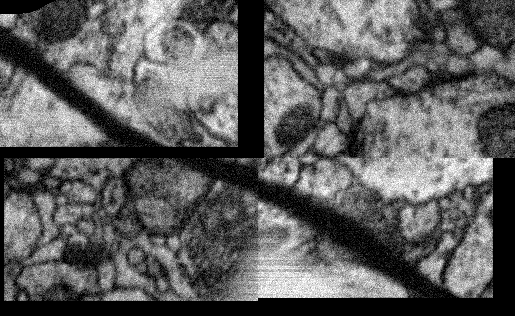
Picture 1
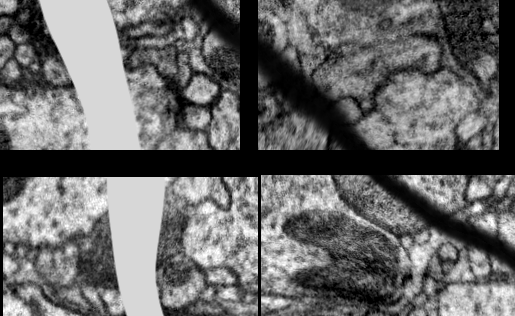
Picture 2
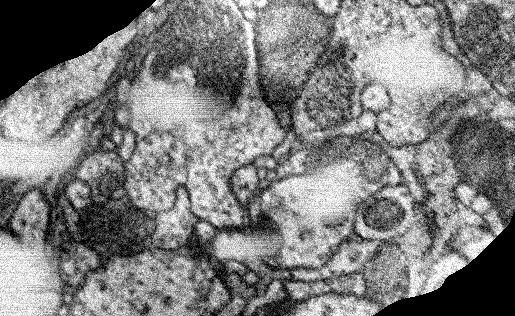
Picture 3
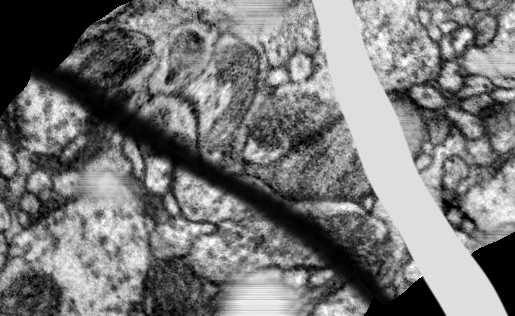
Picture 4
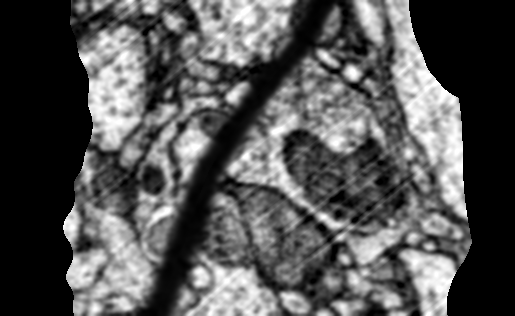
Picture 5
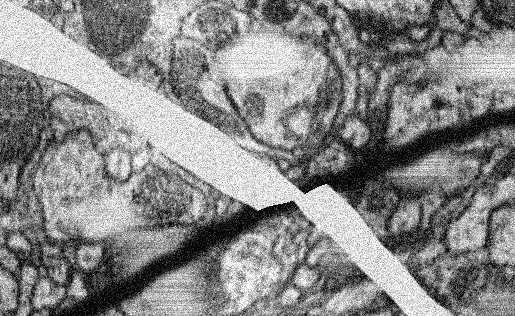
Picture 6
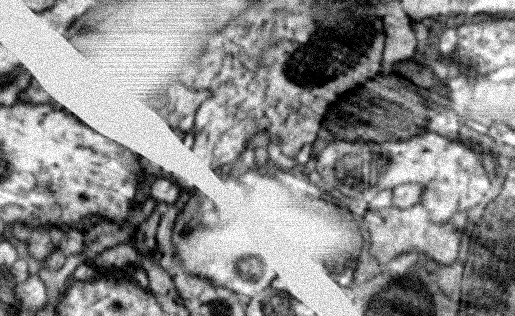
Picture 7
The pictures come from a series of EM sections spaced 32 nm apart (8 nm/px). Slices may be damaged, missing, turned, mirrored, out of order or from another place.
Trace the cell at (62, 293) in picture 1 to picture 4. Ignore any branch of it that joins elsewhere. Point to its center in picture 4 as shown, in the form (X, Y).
(508, 125)

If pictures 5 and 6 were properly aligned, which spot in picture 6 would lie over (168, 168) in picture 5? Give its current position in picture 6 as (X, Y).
(291, 27)

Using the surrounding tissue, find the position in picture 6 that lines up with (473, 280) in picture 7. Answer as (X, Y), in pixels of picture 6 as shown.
(26, 90)

